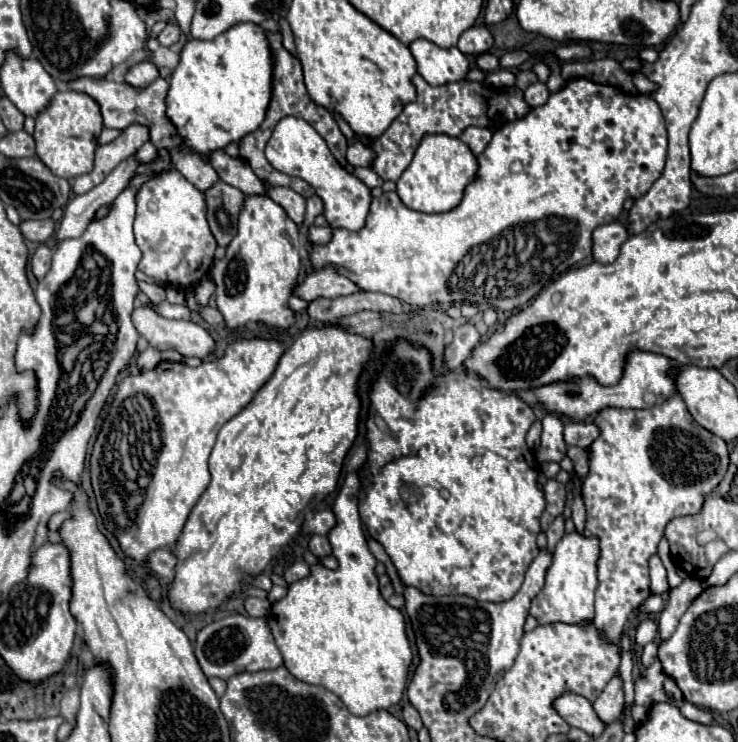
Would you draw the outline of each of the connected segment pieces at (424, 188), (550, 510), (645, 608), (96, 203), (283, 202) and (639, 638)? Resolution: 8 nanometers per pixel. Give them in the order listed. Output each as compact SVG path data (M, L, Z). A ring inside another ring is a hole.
M426 135L414 153L412 163L398 179L398 197L414 211L422 213L446 213L460 205L466 187L476 179L478 161L470 147L456 137L448 135Z
M548 479L544 485L544 495L546 495L546 511L542 515L542 531L548 529L548 525L558 517L566 505L566 489L562 483L556 479Z
M650 595L650 597L638 607L638 613L648 613L648 615L652 615L652 613L660 613L662 607L664 607L662 597L658 597L658 595Z
M134 157L126 159L120 163L100 185L96 185L92 191L84 195L76 195L74 201L66 205L64 219L60 223L60 229L56 233L56 243L70 239L70 237L80 237L88 223L96 217L98 209L106 207L116 199L116 195L128 185L128 179L132 177L132 171L138 167Z
M266 185L266 189L268 189L268 197L276 201L296 225L302 225L306 199L288 187L268 187Z
M644 619L636 629L636 643L640 647L644 647L646 643L656 639L656 631L658 631L658 625L652 619Z

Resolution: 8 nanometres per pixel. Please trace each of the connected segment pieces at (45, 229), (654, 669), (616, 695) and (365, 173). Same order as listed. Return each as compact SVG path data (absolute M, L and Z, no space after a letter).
M44 219L44 221L24 221L20 223L20 231L28 241L34 243L46 243L54 235L56 221L54 219Z
M656 659L654 665L642 671L642 677L634 683L636 687L636 699L634 705L654 705L660 701L666 701L666 693L662 687L662 681L666 679L660 661Z
M616 675L606 685L602 695L594 701L594 711L602 721L616 721L620 719L624 709L624 693L622 693L622 679Z
M358 167L358 169L354 169L354 175L360 179L360 181L364 181L370 189L374 189L374 187L382 187L382 179L380 179L380 175L376 175L372 169L368 169L368 167Z

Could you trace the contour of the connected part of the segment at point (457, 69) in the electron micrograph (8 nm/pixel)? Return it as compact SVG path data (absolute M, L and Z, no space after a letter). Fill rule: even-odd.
M418 39L410 45L410 53L418 63L418 73L432 85L456 83L466 77L470 63L458 47L440 49L438 45Z

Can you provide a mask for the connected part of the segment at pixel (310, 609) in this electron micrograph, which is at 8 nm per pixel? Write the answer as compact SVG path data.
M352 471L346 475L344 485L340 487L338 497L334 501L334 515L338 523L328 535L332 543L332 553L338 559L338 569L332 571L324 565L312 565L310 577L292 583L288 595L270 607L266 619L276 639L276 645L284 657L284 665L296 679L312 685L324 685L328 691L342 699L350 713L368 715L376 709L388 709L390 705L400 701L402 691L406 689L412 651L408 645L402 613L390 607L378 591L378 577L374 573L376 559L366 545L366 537L358 517L358 497L360 471Z

